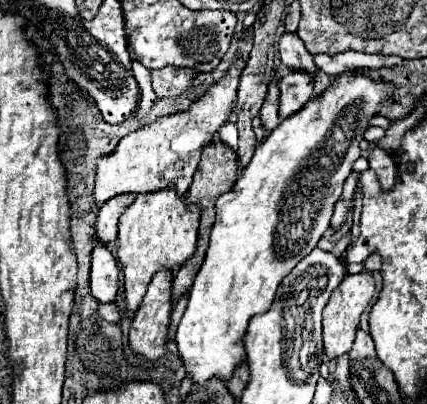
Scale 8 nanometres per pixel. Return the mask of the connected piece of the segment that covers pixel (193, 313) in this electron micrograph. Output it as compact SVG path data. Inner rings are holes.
M355 70L339 74L335 84L327 88L321 98L309 100L297 116L285 118L265 138L265 142L255 150L249 166L237 178L235 186L217 200L217 220L211 230L211 244L189 290L189 304L175 336L179 358L189 380L203 386L217 378L227 386L235 368L247 358L243 336L249 320L271 308L281 280L297 266L297 262L313 252L319 238L329 228L335 202L339 202L351 166L361 154L359 142L363 140L363 132L369 128L369 118L377 114L377 104L381 104L389 92L393 92L393 84L381 84L381 80L373 84L367 76L355 74ZM327 134L329 154L313 154L325 142Z

